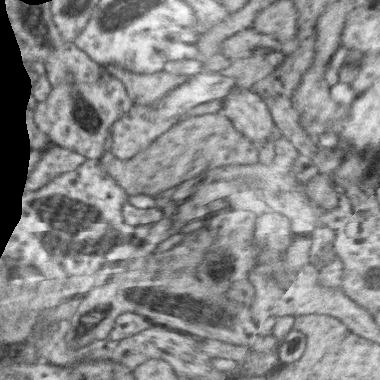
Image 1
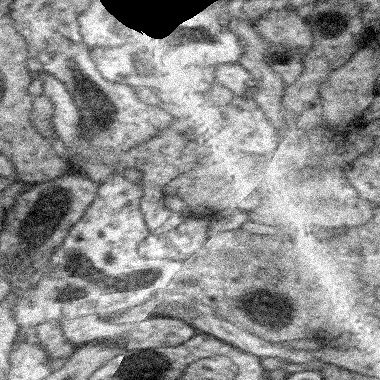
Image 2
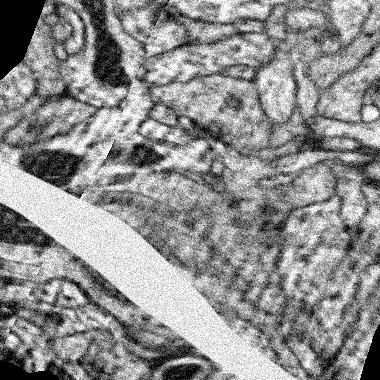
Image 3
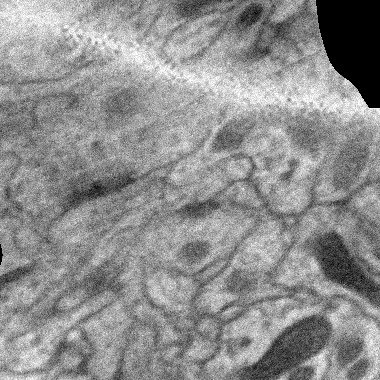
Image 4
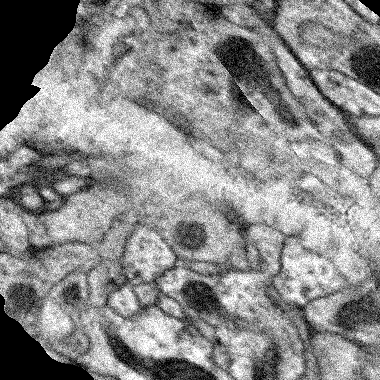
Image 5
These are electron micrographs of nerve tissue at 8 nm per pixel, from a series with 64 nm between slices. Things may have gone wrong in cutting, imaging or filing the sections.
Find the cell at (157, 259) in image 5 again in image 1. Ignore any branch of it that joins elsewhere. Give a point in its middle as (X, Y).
(250, 116)

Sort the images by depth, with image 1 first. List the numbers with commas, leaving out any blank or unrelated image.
1, 3, 4, 2, 5

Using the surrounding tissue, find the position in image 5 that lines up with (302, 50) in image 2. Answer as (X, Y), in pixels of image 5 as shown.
(58, 287)

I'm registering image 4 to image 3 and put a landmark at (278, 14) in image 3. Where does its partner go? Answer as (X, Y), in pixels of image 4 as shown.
(213, 341)

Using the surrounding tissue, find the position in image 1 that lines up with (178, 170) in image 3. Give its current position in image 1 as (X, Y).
(174, 239)

